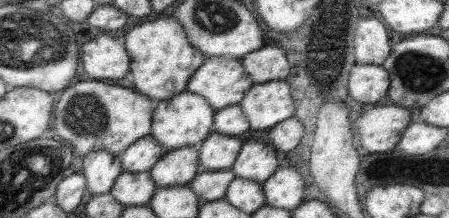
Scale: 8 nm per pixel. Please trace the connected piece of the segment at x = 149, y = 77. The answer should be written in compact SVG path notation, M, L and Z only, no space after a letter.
M162 17L136 25L126 33L126 51L130 56L130 81L134 89L151 100L165 100L187 89L188 81L204 63L206 55L190 45L180 21Z

